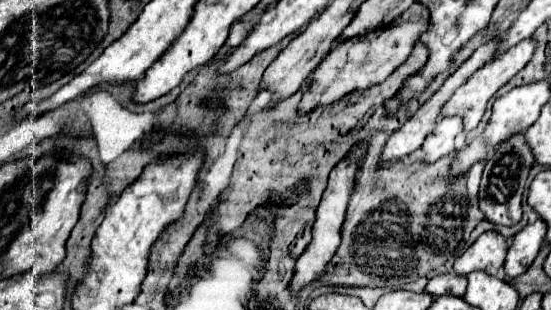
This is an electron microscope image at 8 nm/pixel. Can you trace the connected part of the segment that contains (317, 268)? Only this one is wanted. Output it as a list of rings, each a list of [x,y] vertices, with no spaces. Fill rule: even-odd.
[[[357,145],[351,155],[347,159],[343,159],[329,175],[329,185],[323,193],[323,199],[321,199],[321,205],[319,205],[319,211],[317,211],[317,219],[315,219],[315,231],[313,231],[313,241],[311,241],[311,247],[307,247],[307,251],[299,257],[299,263],[297,263],[297,269],[295,269],[295,281],[291,281],[291,291],[293,293],[299,293],[307,283],[311,283],[313,279],[317,279],[323,271],[323,267],[331,261],[331,255],[335,251],[335,247],[339,245],[339,225],[343,225],[343,215],[347,211],[347,199],[351,197],[351,191],[353,191],[353,179],[355,179],[355,171],[359,169],[359,163],[361,163],[361,157],[363,157],[363,151],[365,151],[365,145]]]

